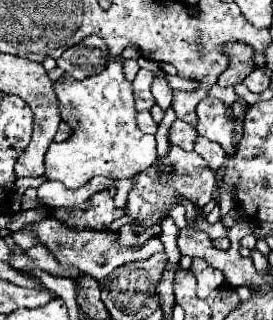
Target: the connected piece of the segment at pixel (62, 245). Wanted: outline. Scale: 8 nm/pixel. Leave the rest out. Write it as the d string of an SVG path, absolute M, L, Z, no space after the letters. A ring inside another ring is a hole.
M54 217L42 223L34 223L32 225L34 233L40 237L40 241L56 255L56 259L62 263L63 268L73 266L81 273L92 275L96 281L100 281L102 277L108 277L116 267L128 263L128 261L138 261L138 259L148 259L152 253L164 253L164 243L160 241L158 235L150 237L144 245L140 247L130 247L130 245L122 245L120 243L120 233L118 231L82 231L82 233L72 233L68 231L60 221L56 221Z

